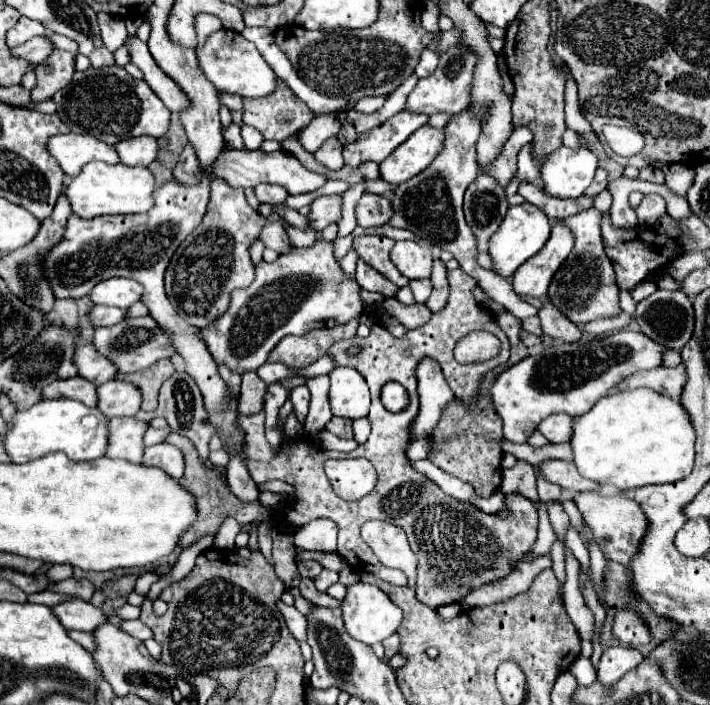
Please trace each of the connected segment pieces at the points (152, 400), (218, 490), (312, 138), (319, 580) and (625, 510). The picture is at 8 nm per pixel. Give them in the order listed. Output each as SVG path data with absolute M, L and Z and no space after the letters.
M159 360L153 366L149 366L147 370L141 370L141 372L135 372L135 374L127 374L127 378L123 378L121 374L117 374L115 378L117 380L125 380L125 382L137 386L141 390L141 396L143 396L141 410L153 412L157 408L157 392L159 392L159 386L173 372L175 372L175 368L173 368L173 364L169 360Z
M187 464L185 466L185 474L183 478L179 480L179 484L191 492L195 496L195 506L197 506L197 520L193 526L189 526L181 536L179 536L179 546L181 548L189 548L191 544L195 544L197 540L201 540L203 536L209 536L209 534L217 534L221 522L227 518L227 516L235 516L237 508L241 504L235 502L235 496L231 494L231 490L221 482L219 474L215 470L203 470L203 464Z
M319 114L311 126L297 136L297 140L307 152L317 152L323 142L338 134L338 126L340 122L336 114Z
M322 569L319 576L314 579L314 584L320 592L326 592L327 589L332 584L338 582L338 580L339 580L338 572L328 569Z
M579 492L573 496L583 520L593 532L593 540L605 550L605 558L627 564L631 562L631 554L635 554L635 546L639 546L639 538L643 538L643 510L639 510L635 500L623 496L601 496L599 492Z

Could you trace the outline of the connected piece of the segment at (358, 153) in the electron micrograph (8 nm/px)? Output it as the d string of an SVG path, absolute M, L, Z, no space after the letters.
M395 114L381 126L361 134L355 142L343 146L343 160L347 166L359 166L361 162L383 162L405 138L427 124L423 114Z

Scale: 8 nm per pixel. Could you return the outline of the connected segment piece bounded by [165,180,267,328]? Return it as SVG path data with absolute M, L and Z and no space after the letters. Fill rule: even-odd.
M219 180L211 182L211 206L207 208L203 224L183 240L165 270L167 298L187 322L197 328L211 326L227 312L231 292L251 284L253 262L249 258L249 246L259 238L265 224L267 218L247 204L243 188L231 188Z

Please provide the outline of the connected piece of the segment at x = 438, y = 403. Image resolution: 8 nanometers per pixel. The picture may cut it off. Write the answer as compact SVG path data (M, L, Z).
M429 356L417 364L415 376L417 376L417 392L421 406L419 406L419 414L415 416L415 422L411 424L413 426L411 436L423 438L435 428L435 422L439 420L443 406L451 402L451 388L447 386L441 366Z

